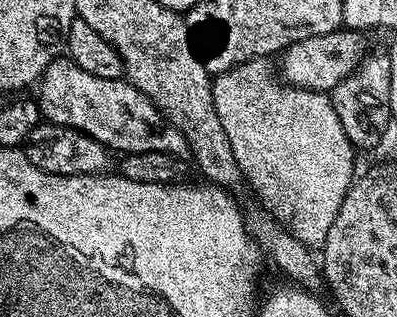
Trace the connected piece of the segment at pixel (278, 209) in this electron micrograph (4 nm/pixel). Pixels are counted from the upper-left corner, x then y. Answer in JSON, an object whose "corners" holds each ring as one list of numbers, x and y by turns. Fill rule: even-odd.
{"corners":[[254,58,248,62,243,62,239,66,234,66,231,70,226,70,224,74,214,75,211,83,211,90,215,93,217,116,221,116,221,128,225,128,225,132,229,136,231,147,233,148,233,156,239,165,240,173,244,176,246,185,251,185,252,192,264,202,260,203,262,203,262,205,266,207,287,230,294,234,299,241,304,242,307,246,312,248,319,248,322,247,325,236,329,236,329,228,333,228,333,220,337,216,337,212,345,200,348,188,356,177,356,151,353,149,351,141,345,136,345,128,341,128,341,120,337,120,337,112,333,108,330,97,328,97,326,93,317,90,300,90,297,86,284,84,277,77,276,67,274,70,269,63,270,61,268,61,267,58]]}

